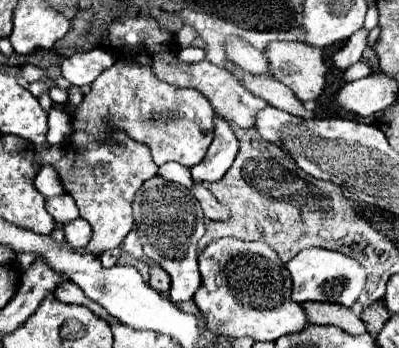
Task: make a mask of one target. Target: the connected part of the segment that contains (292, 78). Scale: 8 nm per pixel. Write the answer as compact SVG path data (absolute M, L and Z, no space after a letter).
M271 42L265 48L265 56L269 60L269 72L275 80L283 82L287 88L293 90L293 94L301 100L315 100L325 86L325 74L327 66L323 62L323 52L315 46L309 46L305 42Z

